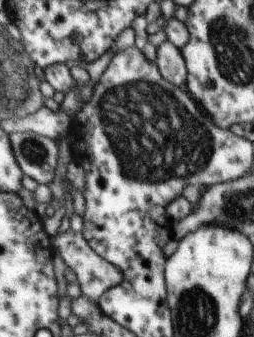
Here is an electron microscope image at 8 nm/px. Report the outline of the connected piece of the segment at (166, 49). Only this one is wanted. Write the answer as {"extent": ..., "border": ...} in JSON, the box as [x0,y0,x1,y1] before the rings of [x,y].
{"extent":[156,40,188,87],"border":[[[169,40],[162,42],[156,49],[156,64],[161,75],[173,85],[184,87],[188,71],[182,51]]]}

